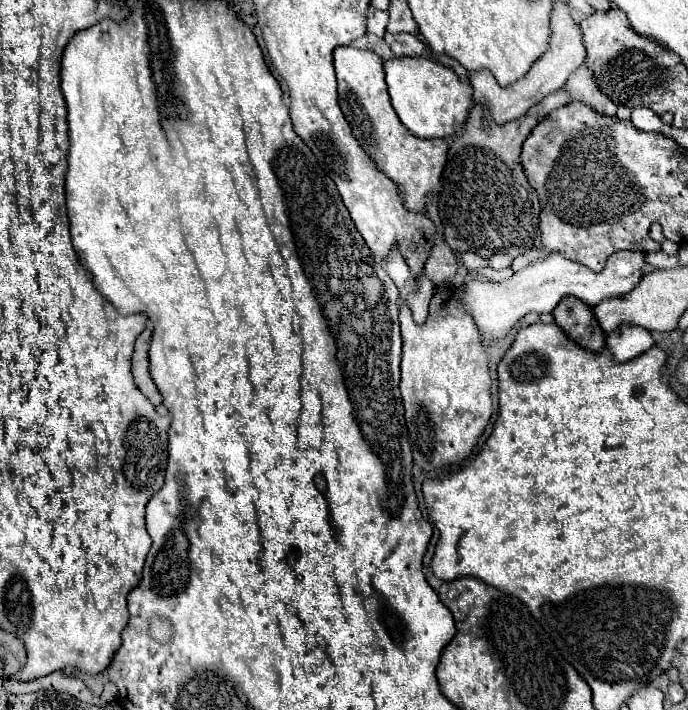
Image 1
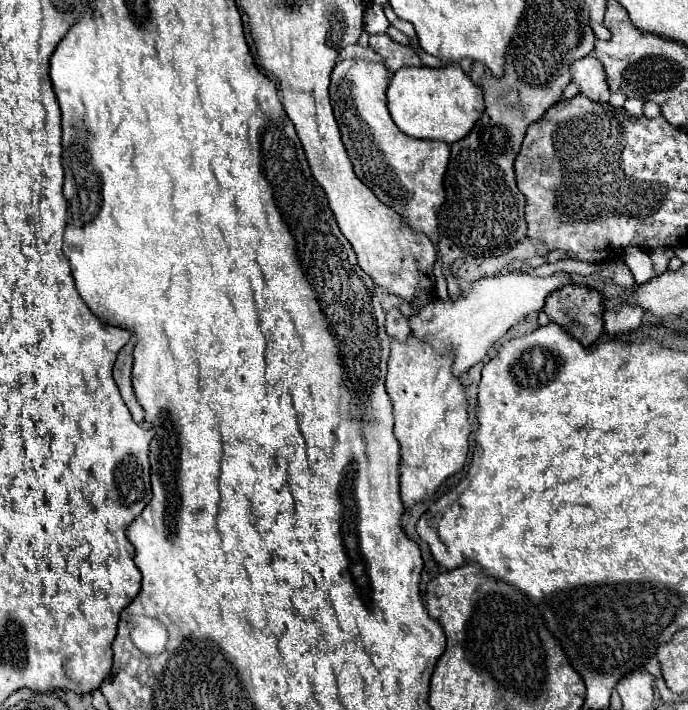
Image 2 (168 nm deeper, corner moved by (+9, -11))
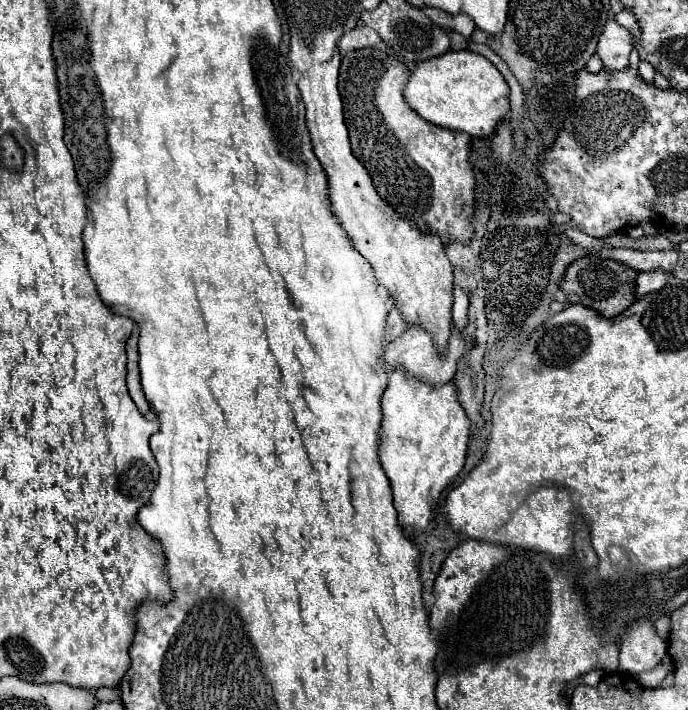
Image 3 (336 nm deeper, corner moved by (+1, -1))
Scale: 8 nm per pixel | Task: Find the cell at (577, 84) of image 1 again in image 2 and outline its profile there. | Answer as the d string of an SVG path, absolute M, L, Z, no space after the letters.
M585 56L571 66L573 82L579 84L581 92L593 102L607 102L611 90L607 88L607 74L603 74L603 64L595 56Z

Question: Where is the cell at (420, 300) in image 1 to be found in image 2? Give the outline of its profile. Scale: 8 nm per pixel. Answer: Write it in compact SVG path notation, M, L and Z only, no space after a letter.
M393 308L391 312L387 312L387 322L385 322L385 328L387 328L387 336L389 338L395 338L399 342L407 340L411 330L409 330L409 320L405 316L401 316L401 312L397 308Z

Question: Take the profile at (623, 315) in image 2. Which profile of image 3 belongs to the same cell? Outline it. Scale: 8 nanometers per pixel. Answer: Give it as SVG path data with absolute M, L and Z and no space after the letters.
M641 272L635 280L635 298L643 298L647 294L653 294L657 290L661 290L667 284L667 278L671 274L667 272Z

